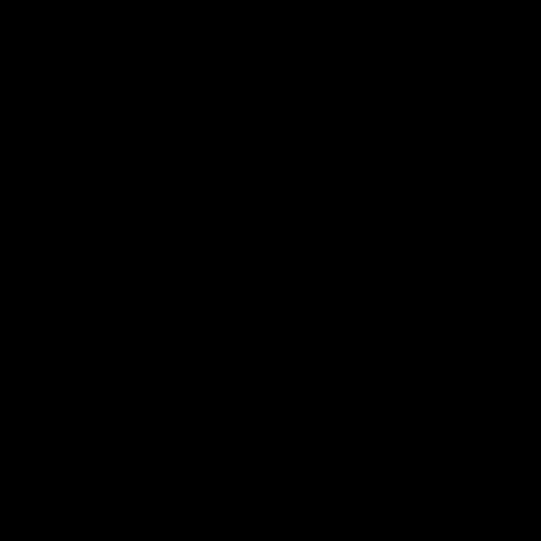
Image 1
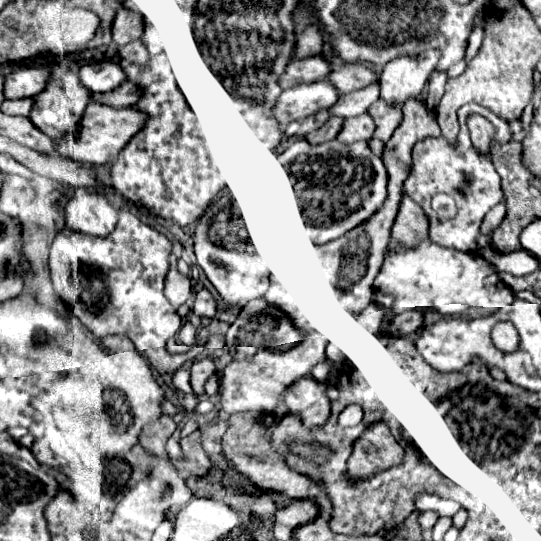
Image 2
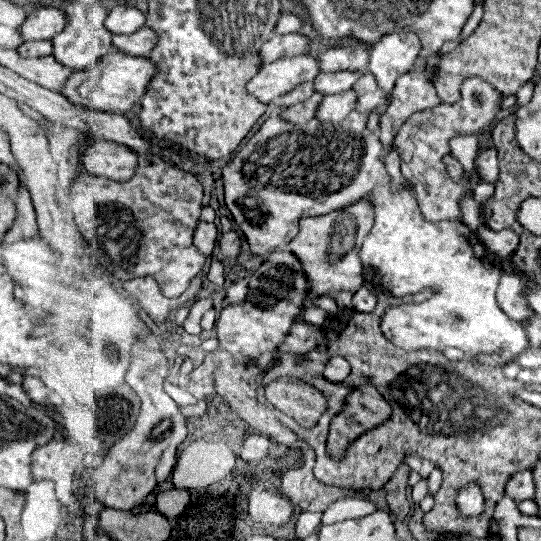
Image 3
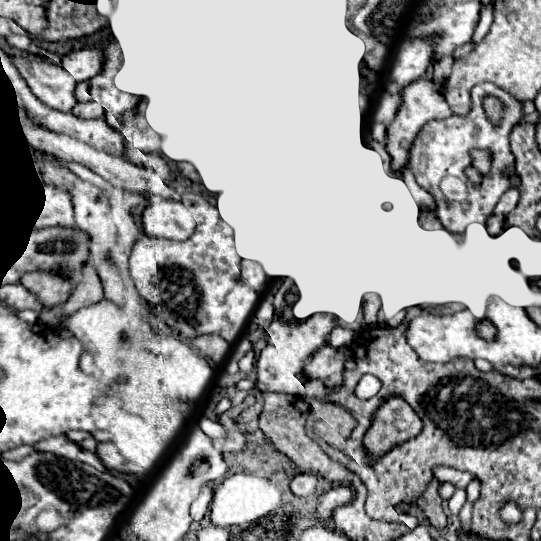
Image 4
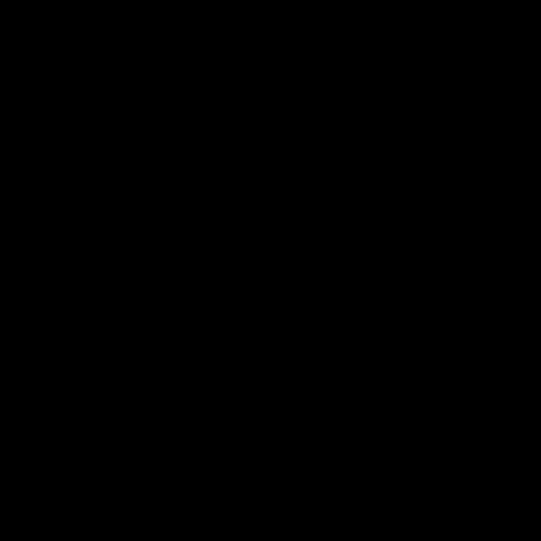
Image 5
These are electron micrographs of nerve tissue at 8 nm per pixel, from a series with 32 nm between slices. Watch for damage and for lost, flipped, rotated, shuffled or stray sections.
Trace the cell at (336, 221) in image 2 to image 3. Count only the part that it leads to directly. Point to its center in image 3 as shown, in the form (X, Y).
(288, 172)

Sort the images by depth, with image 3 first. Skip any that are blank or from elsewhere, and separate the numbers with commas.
3, 4, 2

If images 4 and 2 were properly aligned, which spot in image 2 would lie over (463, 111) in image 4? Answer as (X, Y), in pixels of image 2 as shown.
(452, 131)

